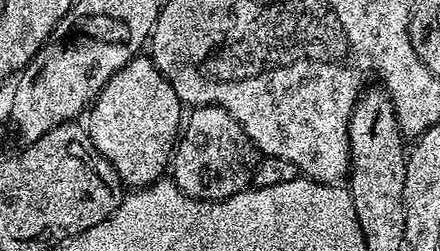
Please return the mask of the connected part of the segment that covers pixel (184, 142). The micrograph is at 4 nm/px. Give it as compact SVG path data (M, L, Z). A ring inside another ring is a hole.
M202 105L189 113L170 162L171 180L186 196L200 201L224 201L249 188L262 154L246 131L216 105Z

